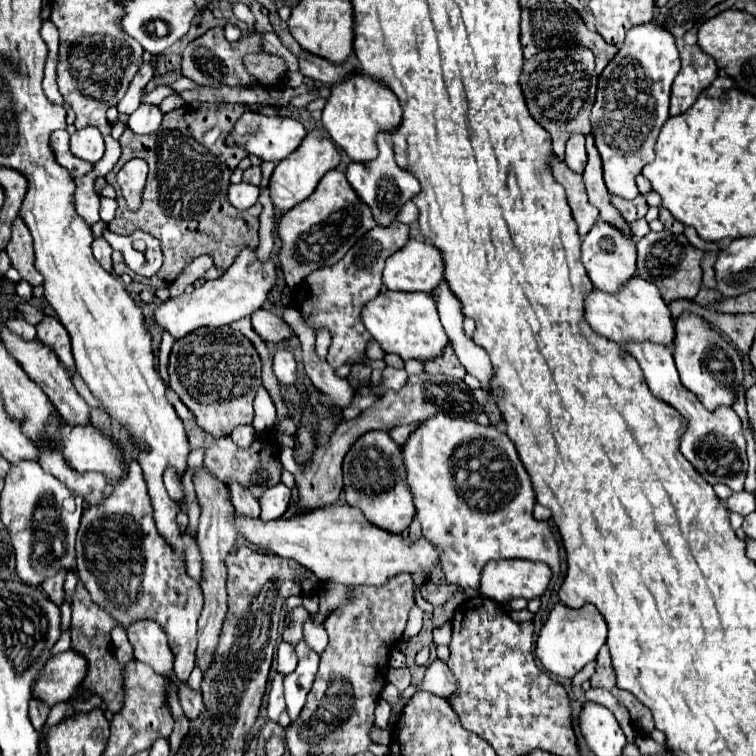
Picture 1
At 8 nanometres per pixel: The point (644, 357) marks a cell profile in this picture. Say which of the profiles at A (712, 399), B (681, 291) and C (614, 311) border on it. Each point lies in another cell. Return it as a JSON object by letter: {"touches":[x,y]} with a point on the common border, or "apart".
{"A":{"touches":[692,391]},"B":"apart","C":{"touches":[645,341]}}

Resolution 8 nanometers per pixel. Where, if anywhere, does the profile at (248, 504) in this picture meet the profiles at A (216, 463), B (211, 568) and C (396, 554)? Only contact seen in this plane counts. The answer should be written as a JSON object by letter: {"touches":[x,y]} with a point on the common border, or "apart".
{"A":{"touches":[244,486]},"B":{"touches":[229,496]},"C":{"touches":[245,515]}}

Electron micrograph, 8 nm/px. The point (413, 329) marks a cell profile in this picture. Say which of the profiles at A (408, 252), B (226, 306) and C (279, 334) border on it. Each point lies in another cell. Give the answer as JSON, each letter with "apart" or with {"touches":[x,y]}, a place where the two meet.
{"A":{"touches":[408,292]},"B":"apart","C":"apart"}

